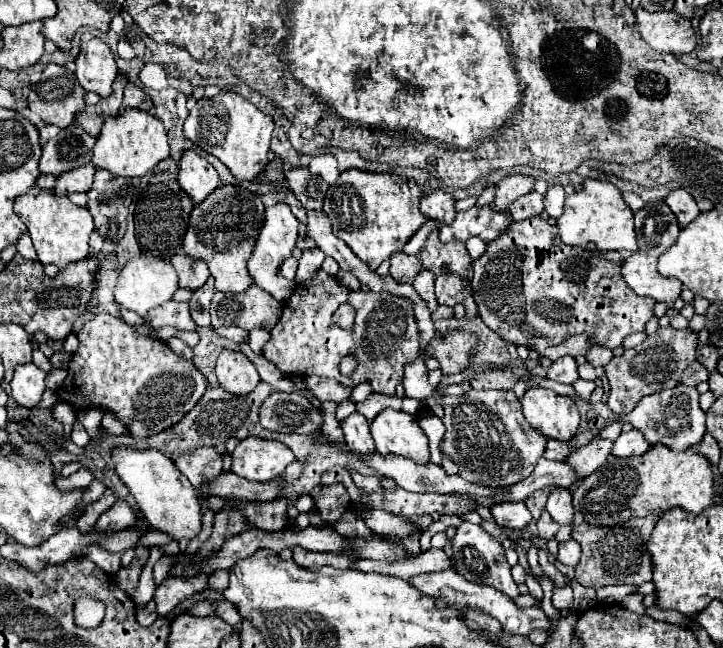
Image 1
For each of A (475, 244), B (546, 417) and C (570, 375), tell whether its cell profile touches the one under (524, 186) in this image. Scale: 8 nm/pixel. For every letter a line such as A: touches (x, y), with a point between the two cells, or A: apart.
A: apart
B: apart
C: apart

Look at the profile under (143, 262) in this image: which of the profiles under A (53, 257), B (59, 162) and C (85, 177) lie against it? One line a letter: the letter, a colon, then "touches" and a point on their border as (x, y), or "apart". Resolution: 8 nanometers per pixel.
A: apart
B: apart
C: apart

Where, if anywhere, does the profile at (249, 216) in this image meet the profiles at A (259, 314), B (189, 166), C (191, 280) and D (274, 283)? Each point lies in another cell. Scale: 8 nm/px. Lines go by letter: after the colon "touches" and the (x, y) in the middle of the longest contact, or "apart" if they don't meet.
A: touches (233, 292)
B: touches (208, 194)
C: touches (201, 259)
D: touches (253, 247)

